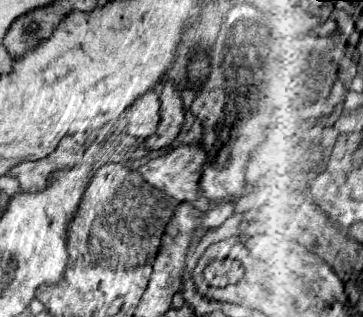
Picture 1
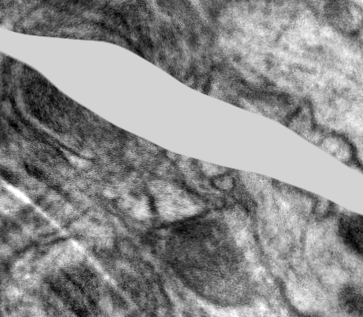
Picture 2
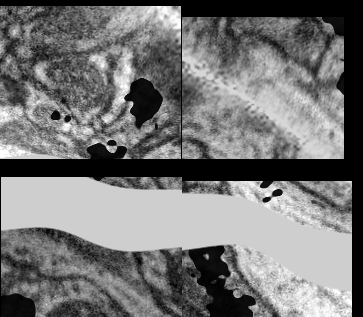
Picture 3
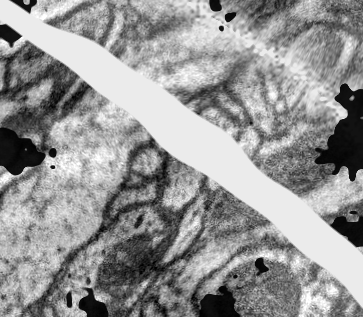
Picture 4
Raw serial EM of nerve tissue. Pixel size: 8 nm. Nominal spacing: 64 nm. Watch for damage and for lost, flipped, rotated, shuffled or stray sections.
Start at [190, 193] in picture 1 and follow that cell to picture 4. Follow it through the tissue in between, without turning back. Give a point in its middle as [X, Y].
[183, 178]

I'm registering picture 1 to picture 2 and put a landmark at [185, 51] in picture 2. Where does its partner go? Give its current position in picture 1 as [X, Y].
[182, 70]

